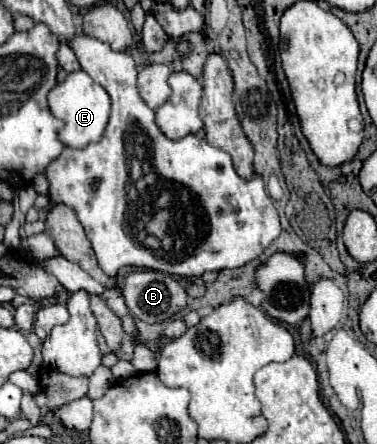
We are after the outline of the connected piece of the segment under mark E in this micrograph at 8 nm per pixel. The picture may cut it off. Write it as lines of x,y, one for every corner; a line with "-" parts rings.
84,70
70,72
64,82
58,82
48,92
48,108
56,118
62,118
64,128
58,132
58,138
68,148
86,148
92,142
98,142
104,134
110,116
110,96
96,84

